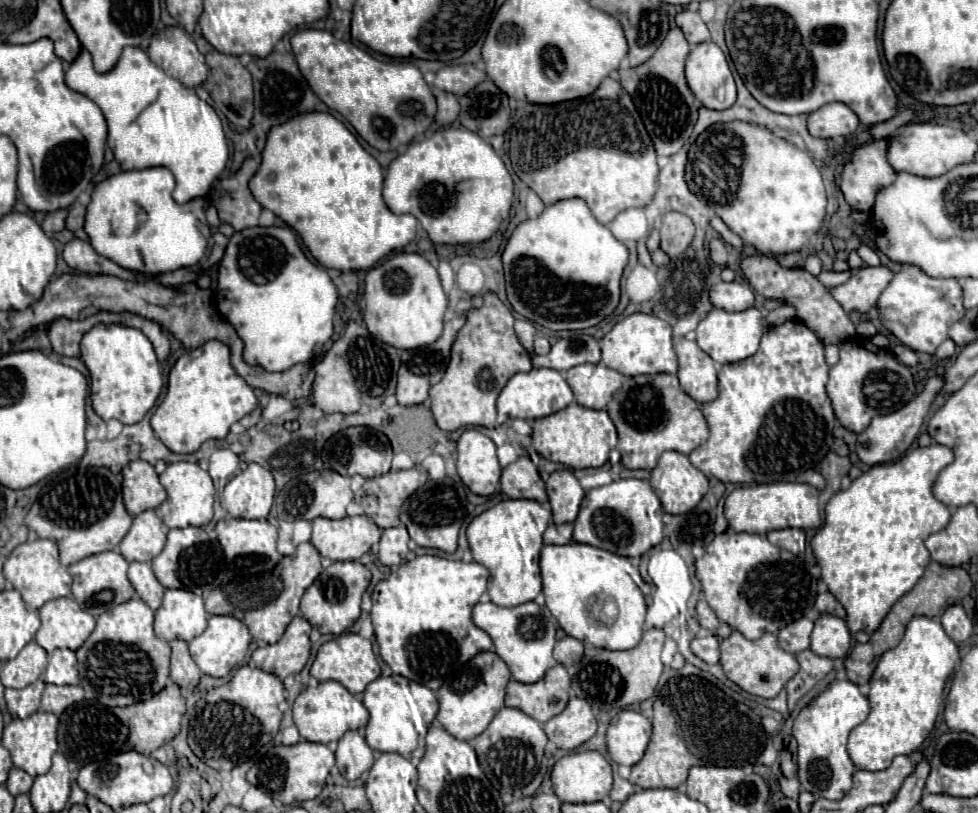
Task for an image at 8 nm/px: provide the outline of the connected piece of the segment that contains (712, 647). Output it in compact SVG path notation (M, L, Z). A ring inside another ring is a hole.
M706 635L706 637L694 637L692 641L692 651L704 659L706 663L718 663L720 659L720 653L718 653L718 647L720 647L720 639L716 635Z

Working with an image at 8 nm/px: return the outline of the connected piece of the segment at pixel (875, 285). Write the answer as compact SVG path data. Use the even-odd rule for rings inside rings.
M884 265L864 267L864 269L858 269L856 273L852 273L852 277L846 283L842 283L838 287L830 287L828 291L848 313L852 309L866 313L870 307L876 305L880 293L888 287L892 277L894 277L894 273Z

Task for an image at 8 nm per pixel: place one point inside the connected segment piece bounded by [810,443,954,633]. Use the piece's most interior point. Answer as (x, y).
(871, 550)

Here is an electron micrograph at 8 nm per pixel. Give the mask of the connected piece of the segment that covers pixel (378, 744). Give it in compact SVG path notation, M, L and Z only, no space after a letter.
M390 675L390 677L378 677L376 681L372 681L364 689L362 701L370 713L370 721L366 725L366 743L374 751L398 753L417 765L425 753L428 725L438 713L438 699L434 691L402 675Z

